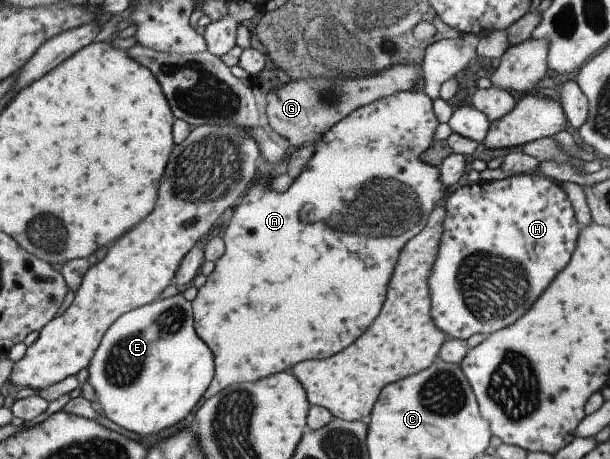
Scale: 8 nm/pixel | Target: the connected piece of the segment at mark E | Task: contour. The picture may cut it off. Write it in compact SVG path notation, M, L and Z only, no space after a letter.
M179 293L153 300L115 319L105 330L86 368L86 382L95 392L96 406L102 416L141 437L161 433L165 427L175 427L185 419L197 407L214 374L211 350L197 337L193 327L191 302Z

